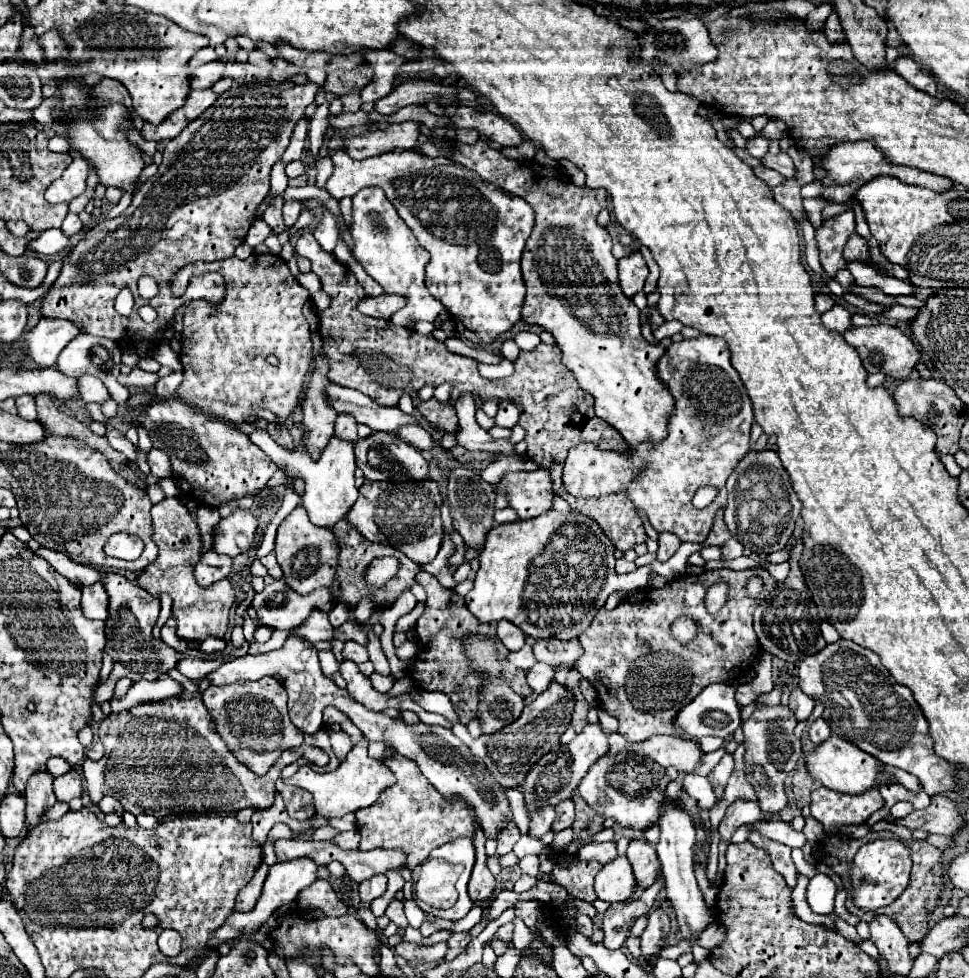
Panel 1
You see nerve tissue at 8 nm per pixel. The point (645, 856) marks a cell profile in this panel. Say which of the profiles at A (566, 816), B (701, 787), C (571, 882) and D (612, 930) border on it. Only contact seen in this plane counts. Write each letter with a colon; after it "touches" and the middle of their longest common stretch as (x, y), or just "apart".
A: apart
B: apart
C: apart
D: touches (652, 884)

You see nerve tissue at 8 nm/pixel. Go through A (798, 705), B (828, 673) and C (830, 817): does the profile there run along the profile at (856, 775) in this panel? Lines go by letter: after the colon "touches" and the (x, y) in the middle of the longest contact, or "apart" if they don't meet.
A: apart
B: touches (859, 748)
C: touches (846, 792)

